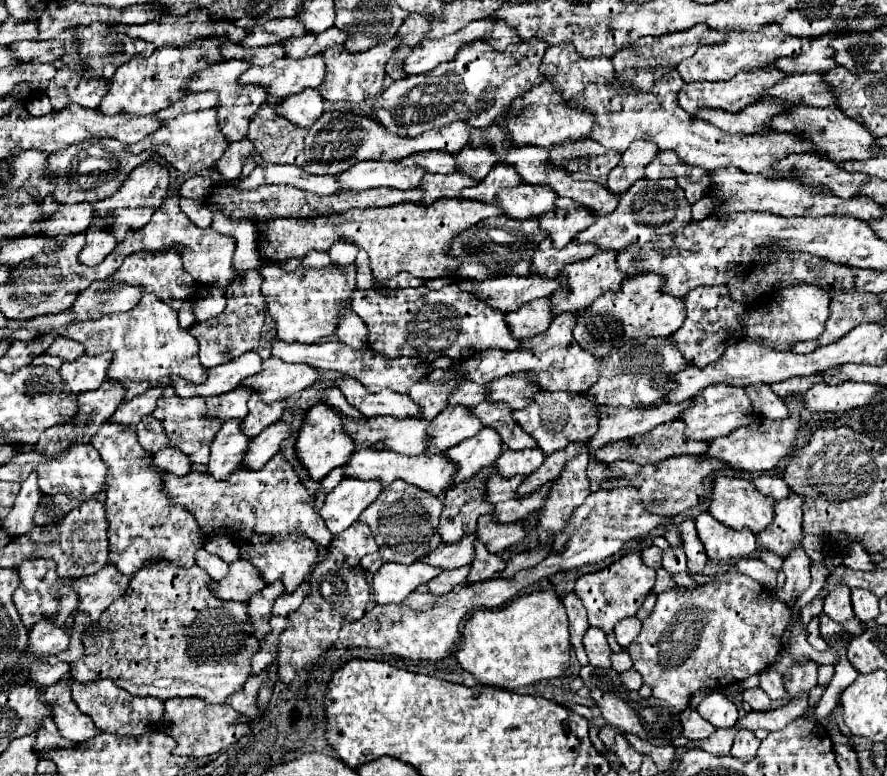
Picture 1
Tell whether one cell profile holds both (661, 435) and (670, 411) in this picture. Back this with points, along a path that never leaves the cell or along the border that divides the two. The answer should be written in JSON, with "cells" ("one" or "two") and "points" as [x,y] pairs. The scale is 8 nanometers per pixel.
{"cells":"two","points":[[592,454],[604,449],[606,446],[612,445],[614,442],[645,434],[647,431],[656,428],[656,426],[660,426],[660,424],[679,419]]}

